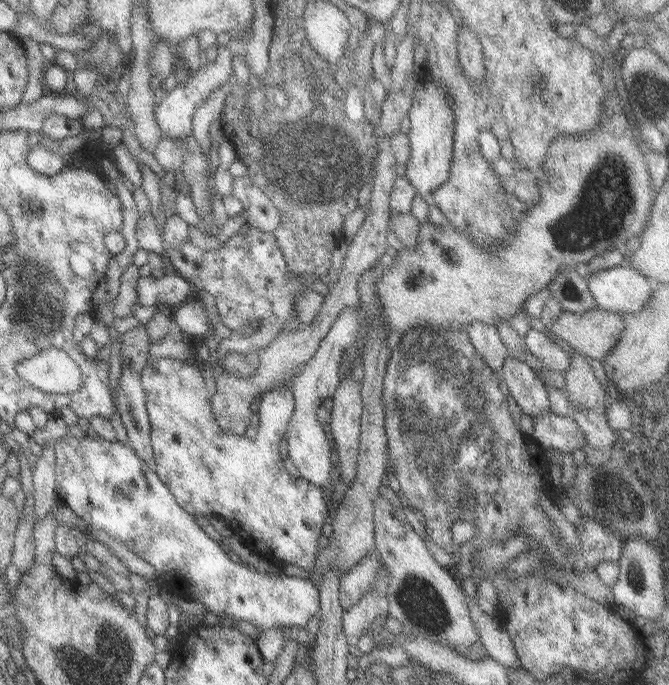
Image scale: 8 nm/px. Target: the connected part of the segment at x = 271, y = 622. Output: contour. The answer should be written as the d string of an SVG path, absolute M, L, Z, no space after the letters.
M87 435L82 438L65 436L54 442L52 447L55 452L55 486L60 486L64 500L59 503L68 506L89 527L106 532L111 539L125 544L140 558L147 560L155 570L155 576L164 576L176 588L193 588L199 593L194 600L204 604L206 610L214 614L224 614L233 620L244 620L254 624L258 629L278 627L306 627L313 616L321 610L319 603L319 589L312 581L302 578L280 574L276 576L269 573L258 573L258 569L251 569L245 563L236 564L227 551L202 529L194 516L188 514L176 502L174 495L160 481L156 471L148 467L130 447L124 443L108 442L102 438L94 440Z

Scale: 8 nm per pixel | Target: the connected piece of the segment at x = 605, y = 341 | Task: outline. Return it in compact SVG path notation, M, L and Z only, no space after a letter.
M598 307L590 312L582 312L580 314L562 311L551 325L550 329L552 329L552 334L556 336L557 340L560 338L560 340L567 342L574 349L574 352L582 354L588 359L594 358L594 360L601 362L616 346L618 340L620 340L620 334L624 330L622 314L608 312Z

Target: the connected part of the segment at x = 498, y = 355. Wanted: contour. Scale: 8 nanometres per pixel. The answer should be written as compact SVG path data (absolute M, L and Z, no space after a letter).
M474 322L474 324L466 327L464 332L485 364L500 374L504 361L509 354L500 339L497 328L488 326L483 322Z

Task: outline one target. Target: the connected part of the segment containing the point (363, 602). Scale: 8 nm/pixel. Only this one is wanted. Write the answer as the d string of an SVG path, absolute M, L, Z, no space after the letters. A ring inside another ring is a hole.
M368 591L352 608L344 611L343 631L349 644L356 644L370 624L380 616L387 616L389 600L387 595Z

